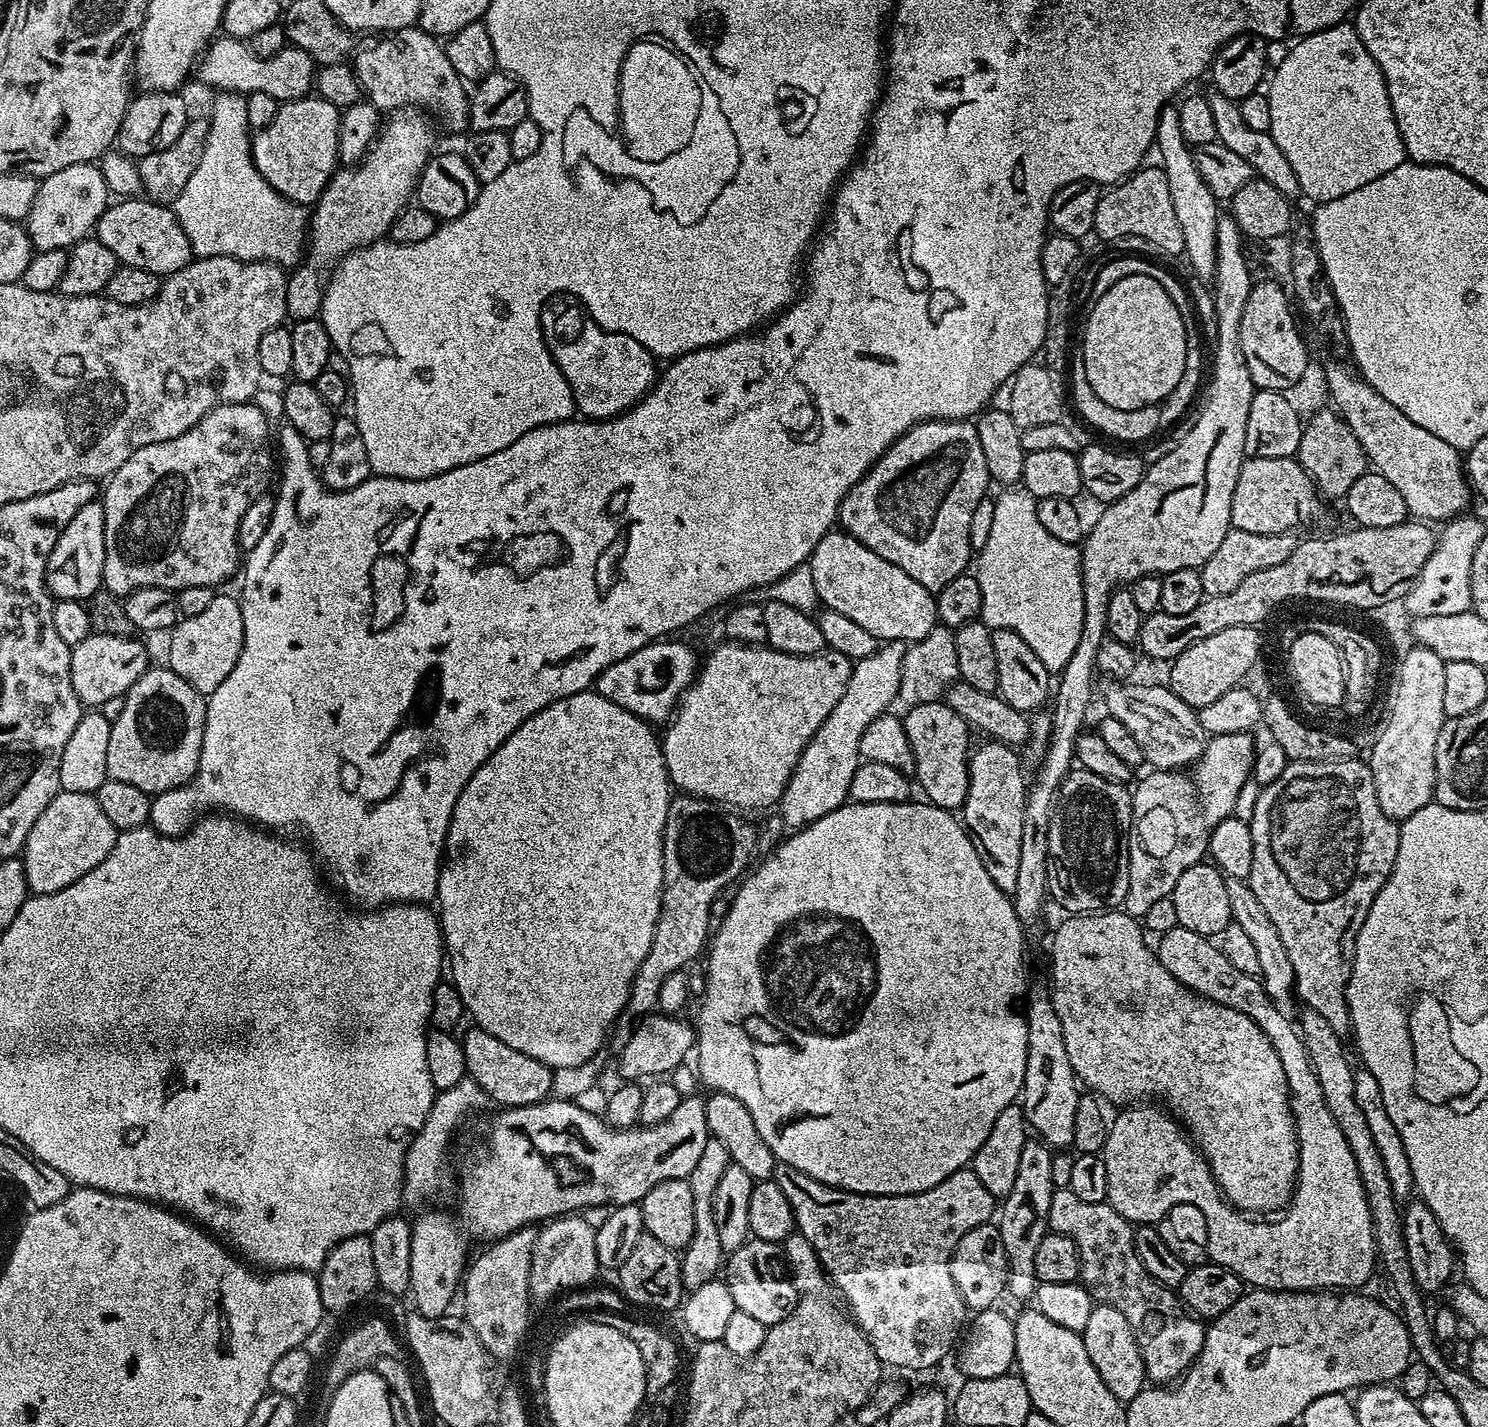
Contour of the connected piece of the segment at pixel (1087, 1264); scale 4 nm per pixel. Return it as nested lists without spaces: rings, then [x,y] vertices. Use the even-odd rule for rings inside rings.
[[[1057,1188],[1050,1198],[1048,1226],[1051,1231],[1062,1234],[1074,1242],[1080,1259],[1079,1283],[1084,1285],[1093,1301],[1114,1306],[1114,1310],[1122,1310],[1126,1322],[1130,1322],[1130,1330],[1134,1330],[1134,1338],[1142,1354],[1145,1377],[1156,1386],[1168,1386],[1179,1380],[1202,1350],[1206,1324],[1205,1321],[1185,1311],[1177,1293],[1166,1285],[1159,1284],[1148,1273],[1146,1266],[1142,1266],[1142,1258],[1138,1258],[1134,1246],[1134,1228],[1129,1220],[1122,1218],[1107,1202],[1082,1202],[1070,1189]]]

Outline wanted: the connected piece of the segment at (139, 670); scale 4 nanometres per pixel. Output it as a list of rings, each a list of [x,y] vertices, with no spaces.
[[[98,632],[87,636],[82,642],[71,645],[72,657],[70,658],[70,682],[74,686],[74,694],[78,694],[81,705],[99,706],[110,702],[110,698],[124,696],[142,678],[142,674],[150,667],[148,652],[140,638],[132,636],[112,636],[109,632]]]

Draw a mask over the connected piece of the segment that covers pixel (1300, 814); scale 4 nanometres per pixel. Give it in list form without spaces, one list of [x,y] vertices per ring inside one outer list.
[[[1298,760],[1290,762],[1274,782],[1255,793],[1251,821],[1254,838],[1254,866],[1247,883],[1262,902],[1270,922],[1278,929],[1296,975],[1295,995],[1322,1014],[1330,1027],[1344,1034],[1352,1027],[1348,1013],[1348,979],[1356,953],[1358,930],[1374,906],[1374,898],[1390,878],[1398,858],[1400,824],[1382,814],[1374,790],[1371,767],[1360,760]]]

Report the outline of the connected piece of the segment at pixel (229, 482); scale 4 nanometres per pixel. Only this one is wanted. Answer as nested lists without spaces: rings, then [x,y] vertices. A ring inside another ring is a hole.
[[[223,404],[210,410],[186,434],[178,434],[178,438],[170,438],[166,442],[154,442],[150,446],[142,446],[142,450],[134,450],[118,470],[107,477],[102,488],[102,503],[105,510],[106,558],[104,559],[103,587],[117,598],[129,596],[139,588],[170,588],[179,590],[190,586],[210,586],[215,589],[223,580],[237,575],[242,564],[242,553],[238,542],[238,522],[242,522],[242,514],[250,506],[250,502],[265,491],[264,483],[268,480],[268,471],[274,468],[274,432],[268,429],[268,416],[256,405]]]

